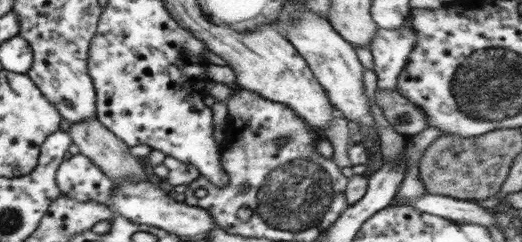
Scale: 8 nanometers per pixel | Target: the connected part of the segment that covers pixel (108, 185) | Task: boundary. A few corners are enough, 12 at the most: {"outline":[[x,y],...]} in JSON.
{"outline":[[85,155],[63,162],[61,196],[110,208],[116,184]]}

